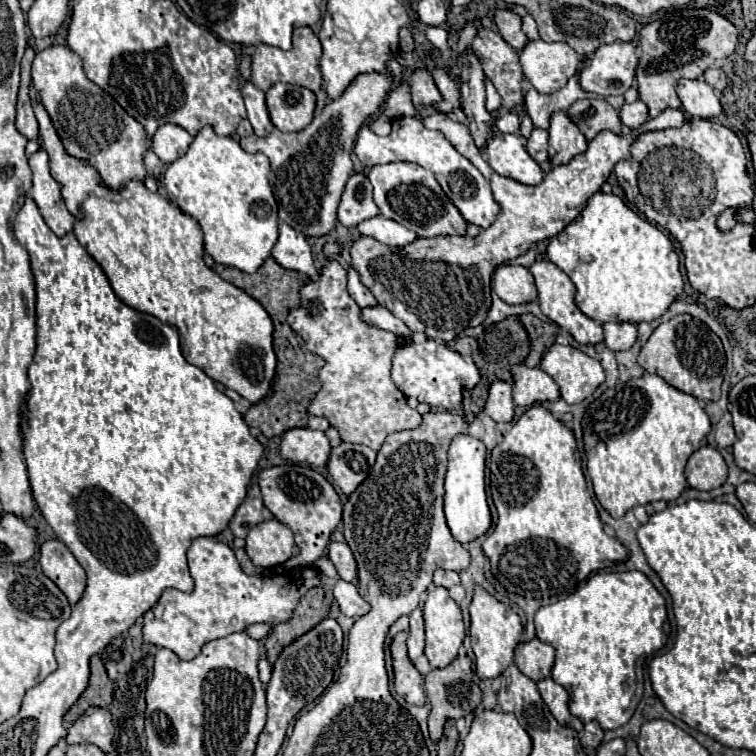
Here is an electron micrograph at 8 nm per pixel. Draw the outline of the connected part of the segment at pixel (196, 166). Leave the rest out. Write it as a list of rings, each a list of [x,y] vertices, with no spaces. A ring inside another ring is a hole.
[[[204,127],[186,155],[168,165],[164,173],[164,189],[174,197],[176,205],[194,217],[204,233],[204,249],[216,263],[254,273],[270,255],[278,241],[278,205],[268,183],[270,161],[262,153],[246,153],[232,137],[218,137],[212,127]]]

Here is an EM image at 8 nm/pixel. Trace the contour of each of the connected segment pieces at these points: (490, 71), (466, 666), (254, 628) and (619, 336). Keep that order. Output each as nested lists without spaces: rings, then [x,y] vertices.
[[[478,29],[473,43],[474,55],[482,63],[484,75],[494,83],[494,87],[500,93],[500,97],[504,99],[504,107],[512,109],[512,107],[520,105],[524,101],[524,97],[522,97],[522,69],[518,65],[518,53],[516,53],[516,49],[510,47],[508,43],[504,43],[504,39],[500,37],[500,33],[496,33],[492,29]]]
[[[458,655],[454,659],[454,663],[450,663],[444,669],[434,669],[426,675],[426,697],[432,705],[430,711],[430,719],[428,719],[428,729],[430,729],[430,739],[438,741],[442,737],[444,731],[444,723],[446,719],[460,719],[470,715],[480,703],[482,703],[482,691],[480,687],[474,683],[472,675],[470,675],[470,665],[472,661],[466,655]]]
[[[258,623],[249,626],[246,629],[246,632],[249,636],[256,639],[257,641],[260,641],[263,638],[266,638],[267,635],[270,632],[271,627],[268,624],[265,623]]]
[[[610,321],[604,323],[604,343],[610,351],[624,351],[630,349],[638,337],[638,329],[634,323],[626,321]]]

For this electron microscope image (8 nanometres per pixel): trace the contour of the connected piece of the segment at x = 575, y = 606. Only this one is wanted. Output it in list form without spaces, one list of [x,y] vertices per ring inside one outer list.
[[[640,571],[596,572],[581,583],[576,593],[540,607],[536,613],[536,635],[556,649],[552,679],[570,695],[570,711],[584,723],[598,721],[602,729],[616,729],[634,715],[644,693],[646,657],[664,647],[670,635],[666,601]]]

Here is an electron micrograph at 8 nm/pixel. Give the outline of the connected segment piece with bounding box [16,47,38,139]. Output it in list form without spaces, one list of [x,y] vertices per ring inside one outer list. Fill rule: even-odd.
[[[28,47],[22,57],[22,73],[20,73],[20,91],[18,91],[18,111],[16,111],[16,127],[28,139],[38,139],[38,121],[34,117],[32,99],[30,99],[30,65],[34,59],[34,49]]]

